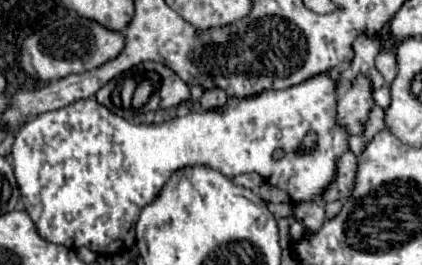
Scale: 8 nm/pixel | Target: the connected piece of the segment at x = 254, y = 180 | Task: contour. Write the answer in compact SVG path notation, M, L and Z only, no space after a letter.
M240 174L240 176L234 176L232 178L232 182L234 184L238 184L238 186L244 186L244 188L250 188L250 190L258 190L258 186L264 182L258 174Z

